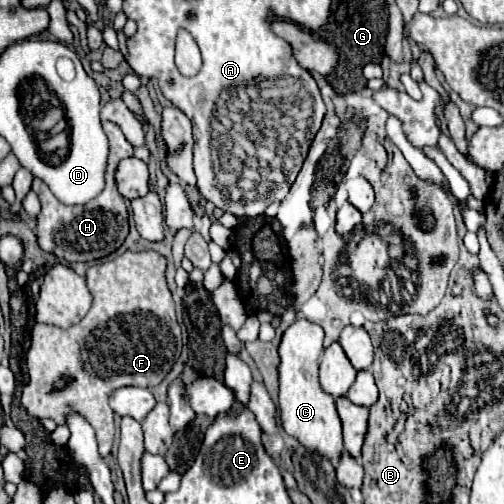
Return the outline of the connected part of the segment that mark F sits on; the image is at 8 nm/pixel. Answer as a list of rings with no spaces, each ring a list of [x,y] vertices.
[[[128,250],[114,260],[94,264],[86,272],[88,290],[94,296],[94,302],[88,314],[78,324],[70,326],[64,332],[58,332],[56,326],[34,324],[32,344],[26,354],[30,382],[22,388],[22,406],[30,416],[36,416],[36,418],[48,416],[56,424],[64,424],[62,420],[64,412],[68,410],[68,406],[72,406],[94,426],[100,454],[102,456],[110,454],[112,442],[114,442],[114,412],[108,406],[110,394],[120,386],[142,386],[142,388],[158,386],[164,380],[164,376],[170,372],[170,368],[174,366],[182,350],[180,326],[176,324],[174,302],[166,286],[164,268],[166,268],[166,260],[152,250],[148,252]]]

